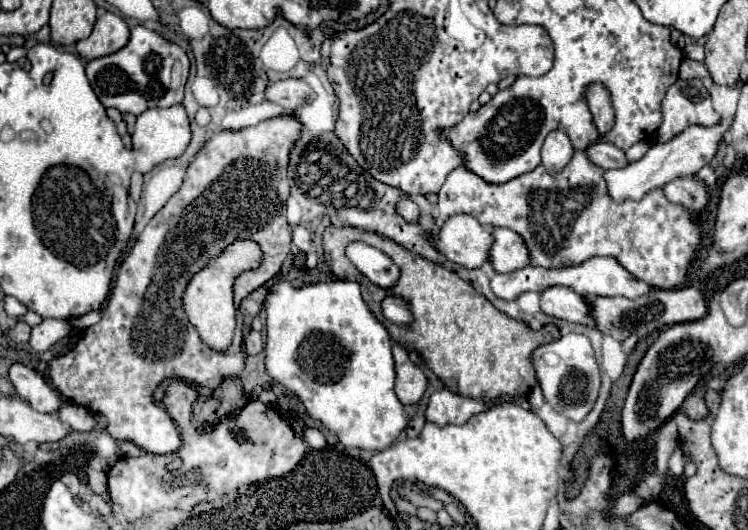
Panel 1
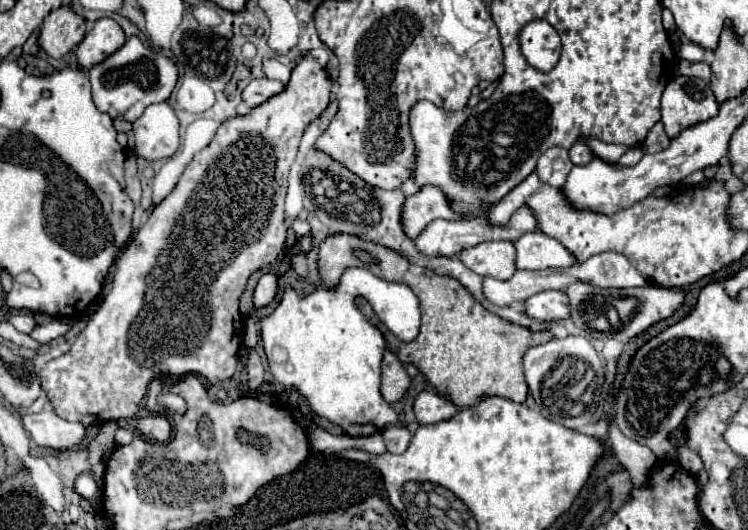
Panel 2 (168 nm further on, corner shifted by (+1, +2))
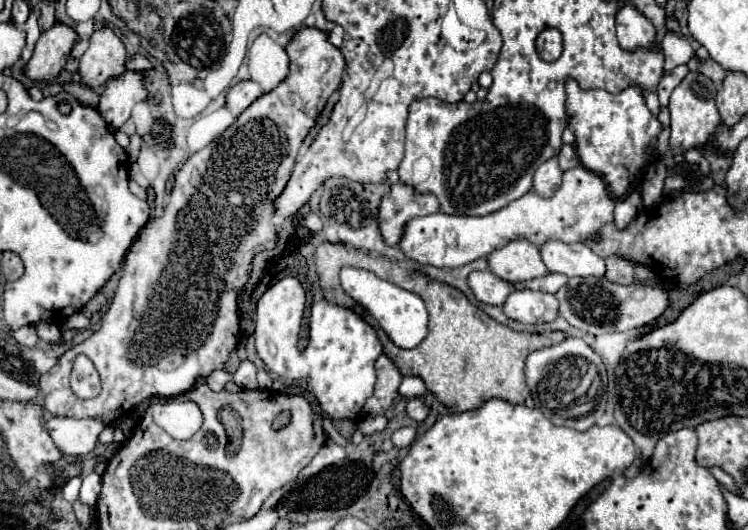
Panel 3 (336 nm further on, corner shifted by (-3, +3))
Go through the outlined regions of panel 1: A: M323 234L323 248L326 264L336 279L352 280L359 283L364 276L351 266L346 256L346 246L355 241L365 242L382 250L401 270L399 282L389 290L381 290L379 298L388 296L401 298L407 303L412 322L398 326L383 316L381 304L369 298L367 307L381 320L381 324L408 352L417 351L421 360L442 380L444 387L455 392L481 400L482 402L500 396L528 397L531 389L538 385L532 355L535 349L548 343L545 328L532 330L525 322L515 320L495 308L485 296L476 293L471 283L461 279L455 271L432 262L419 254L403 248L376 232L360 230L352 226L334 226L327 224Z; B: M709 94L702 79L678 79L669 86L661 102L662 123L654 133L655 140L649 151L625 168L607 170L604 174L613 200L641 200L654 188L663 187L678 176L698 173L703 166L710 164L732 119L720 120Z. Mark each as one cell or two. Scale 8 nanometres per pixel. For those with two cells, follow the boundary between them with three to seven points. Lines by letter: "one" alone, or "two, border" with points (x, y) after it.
A: one
B: two, border (720, 122), (711, 126), (693, 124), (667, 141), (653, 141)

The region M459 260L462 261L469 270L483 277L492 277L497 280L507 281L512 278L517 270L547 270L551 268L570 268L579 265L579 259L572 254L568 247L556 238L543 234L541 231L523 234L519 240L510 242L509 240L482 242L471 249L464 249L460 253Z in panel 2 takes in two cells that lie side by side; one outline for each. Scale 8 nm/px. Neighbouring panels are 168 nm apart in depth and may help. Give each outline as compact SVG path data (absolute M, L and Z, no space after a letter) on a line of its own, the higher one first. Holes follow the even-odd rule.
M541 231L523 234L513 243L518 269L540 271L579 265L579 259L576 259L576 255L568 247Z
M500 240L482 242L471 249L464 249L459 260L480 276L507 281L519 270L516 267L516 257L514 243Z

